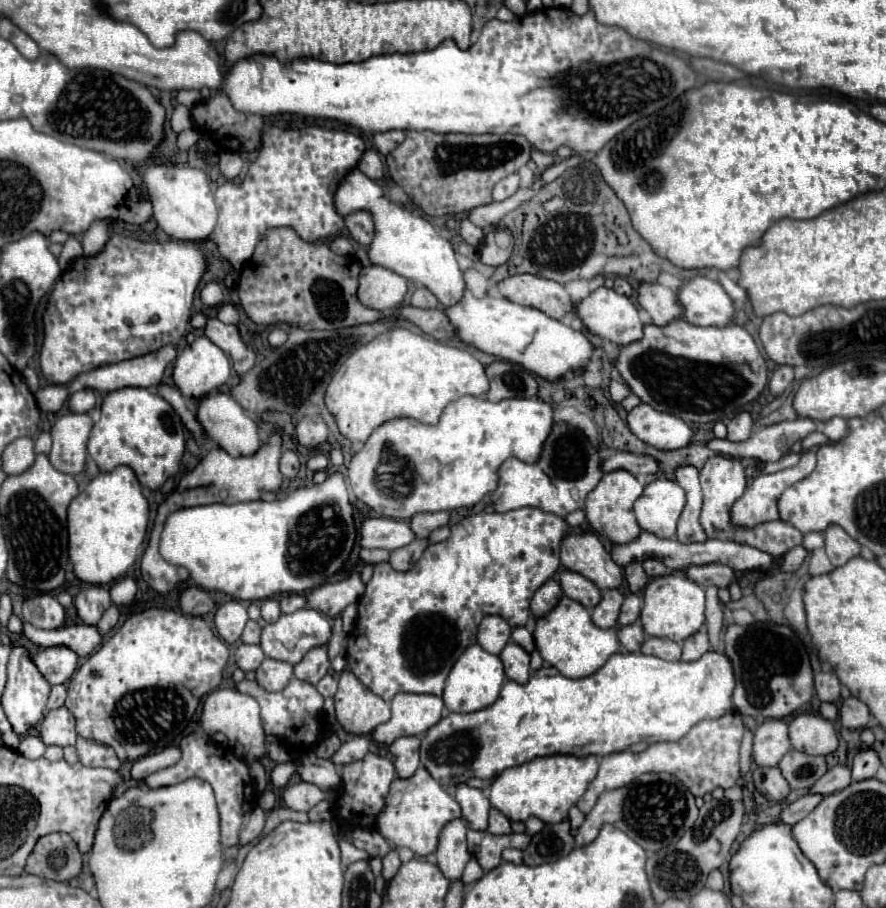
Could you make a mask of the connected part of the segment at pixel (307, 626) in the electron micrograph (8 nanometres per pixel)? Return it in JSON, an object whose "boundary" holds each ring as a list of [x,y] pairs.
{"boundary":[[[300,609],[290,615],[280,615],[280,619],[276,623],[266,625],[262,629],[260,647],[270,659],[278,659],[278,661],[296,665],[312,647],[328,645],[330,637],[332,637],[332,625],[328,623],[328,619],[322,613],[318,613],[314,609]]]}

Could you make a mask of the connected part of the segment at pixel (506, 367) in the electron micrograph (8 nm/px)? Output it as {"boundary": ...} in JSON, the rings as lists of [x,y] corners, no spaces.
{"boundary":[[[494,361],[486,367],[490,381],[488,399],[502,401],[508,397],[536,397],[538,383],[532,373],[526,375],[526,369],[510,361]]]}

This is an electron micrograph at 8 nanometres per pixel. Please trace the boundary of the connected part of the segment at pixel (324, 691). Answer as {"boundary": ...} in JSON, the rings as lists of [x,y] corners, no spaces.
{"boundary":[[[326,675],[326,677],[322,677],[320,679],[320,683],[316,685],[316,689],[318,689],[318,693],[326,699],[326,697],[334,697],[336,695],[336,681],[334,681],[334,677],[332,675]]]}

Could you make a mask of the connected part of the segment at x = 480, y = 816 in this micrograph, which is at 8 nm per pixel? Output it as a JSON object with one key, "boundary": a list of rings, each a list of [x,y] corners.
{"boundary":[[[458,785],[456,787],[456,801],[462,807],[462,819],[464,825],[476,831],[486,831],[488,829],[488,811],[490,811],[490,801],[488,797],[468,785]]]}

